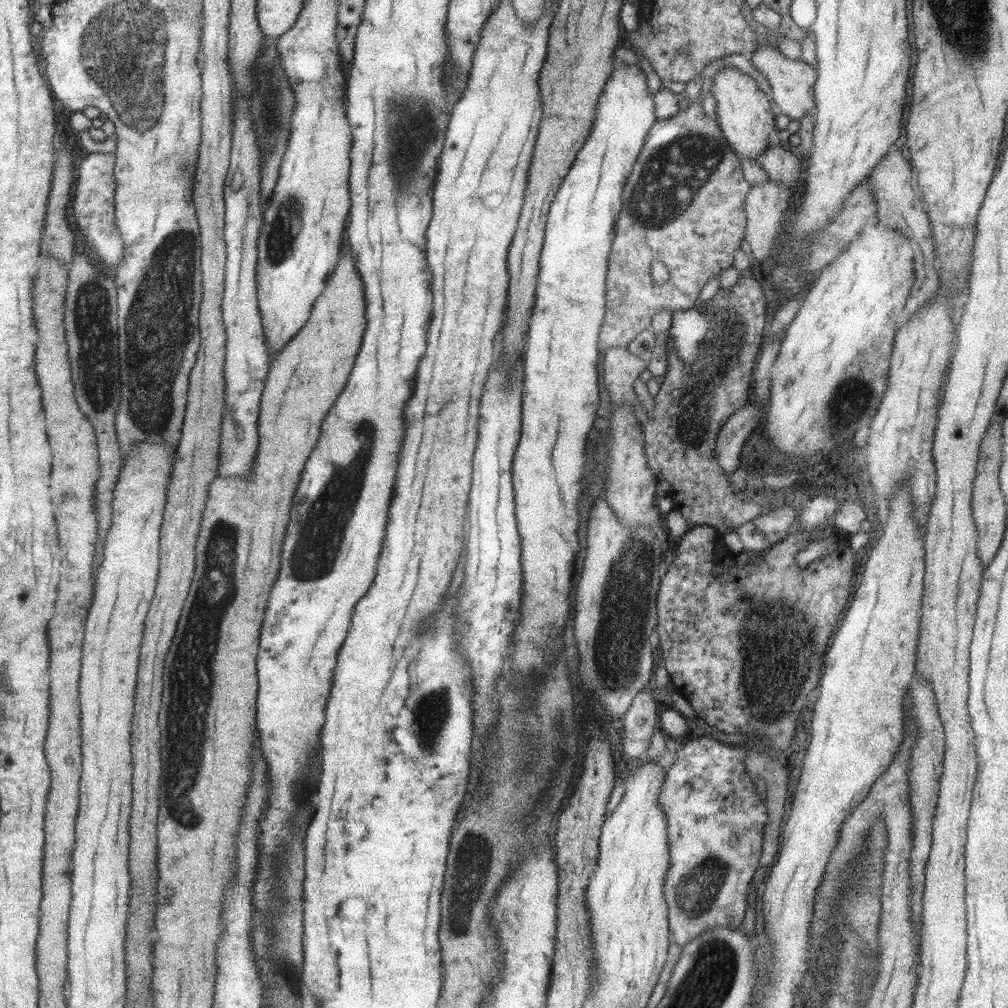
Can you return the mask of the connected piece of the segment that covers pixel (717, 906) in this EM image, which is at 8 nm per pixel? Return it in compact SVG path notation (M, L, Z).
M709 735L694 738L680 747L680 752L667 771L658 794L658 805L666 813L670 868L666 872L664 894L669 911L670 944L686 946L692 938L711 929L738 929L745 917L748 886L759 868L766 818L766 803L760 799L756 784L746 768L746 750L756 749L749 740L732 748Z

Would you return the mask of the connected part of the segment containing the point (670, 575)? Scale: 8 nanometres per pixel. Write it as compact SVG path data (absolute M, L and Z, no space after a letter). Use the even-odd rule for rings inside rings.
M693 525L691 526L686 533L681 536L681 540L675 547L675 555L674 559L671 561L671 565L668 566L668 571L664 575L664 578L661 580L660 588L657 596L657 626L656 629L660 638L660 646L662 647L662 656L664 658L664 666L670 675L672 675L672 680L676 687L676 692L680 694L684 699L688 700L690 704L693 706L693 709L696 711L696 714L704 719L704 722L708 723L709 726L713 727L718 731L722 731L728 734L745 734L748 736L749 740L752 738L759 738L760 736L766 738L766 742L768 742L768 746L770 748L774 748L774 750L786 750L790 744L792 744L792 738L794 738L794 728L796 728L796 720L798 720L798 714L800 714L800 710L802 710L802 706L806 704L806 700L808 700L808 696L814 688L818 688L820 677L822 676L822 669L824 666L824 661L828 652L828 642L830 642L830 634L836 630L836 624L838 624L838 618L840 618L840 614L844 613L844 608L846 608L846 602L848 602L848 596L850 596L851 589L851 578L853 574L853 566L854 566L854 552L850 548L850 535L845 533L835 534L836 538L836 549L826 556L823 556L820 559L814 560L814 562L810 563L806 568L800 568L796 562L796 555L800 553L800 551L805 550L807 546L811 542L819 542L826 538L824 534L825 527L821 529L805 529L802 533L796 533L792 535L788 535L784 540L781 540L779 543L776 543L773 547L766 550L766 556L762 558L762 560L758 560L758 562L748 562L748 564L744 564L744 566L738 566L735 561L735 554L733 554L729 548L725 545L722 540L723 536L718 532L716 527L711 527L708 525ZM727 713L733 713L736 716L740 716L738 720L748 720L748 722L724 722Z

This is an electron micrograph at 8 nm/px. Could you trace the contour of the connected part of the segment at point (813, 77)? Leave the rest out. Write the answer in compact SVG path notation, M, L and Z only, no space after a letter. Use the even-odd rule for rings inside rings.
M770 44L758 46L756 52L749 55L752 65L768 80L768 92L774 102L780 107L781 114L791 120L800 121L808 112L814 113L816 101L814 100L814 85L817 82L818 72L809 64L800 59L787 58L779 48Z

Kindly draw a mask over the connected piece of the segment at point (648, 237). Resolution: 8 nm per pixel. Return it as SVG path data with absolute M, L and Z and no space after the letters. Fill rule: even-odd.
M696 100L688 108L679 111L678 115L674 115L666 120L658 119L652 125L652 128L648 131L648 135L646 135L644 146L634 163L634 168L627 178L627 183L624 185L622 210L618 221L616 221L615 237L609 254L608 276L606 276L606 312L600 330L598 344L601 351L618 346L627 350L628 344L634 340L635 336L640 334L642 330L650 327L652 316L656 316L662 310L674 311L692 308L698 300L704 284L712 276L719 276L722 270L733 266L734 252L738 250L738 247L742 244L742 240L745 239L747 215L744 210L744 202L746 200L746 194L750 192L751 186L752 184L743 175L742 163L738 159L738 154L735 150L732 150L731 145L726 140L720 125L718 125L716 116L706 115L700 101ZM654 260L660 260L668 268L670 278L664 283L664 286L654 284L652 277L650 277L650 266L652 266Z

